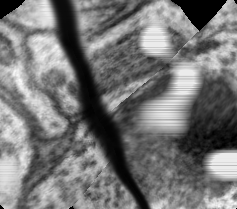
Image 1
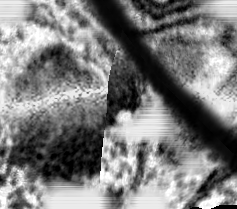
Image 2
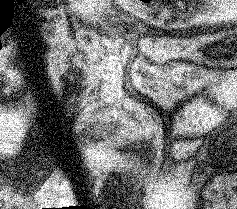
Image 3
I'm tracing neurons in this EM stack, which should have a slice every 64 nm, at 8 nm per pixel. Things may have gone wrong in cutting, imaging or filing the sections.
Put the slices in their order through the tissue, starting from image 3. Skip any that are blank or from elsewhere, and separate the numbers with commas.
3, 1, 2

